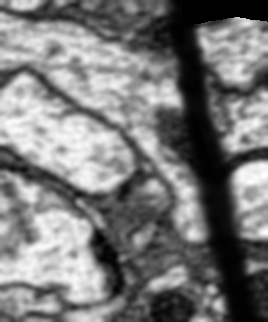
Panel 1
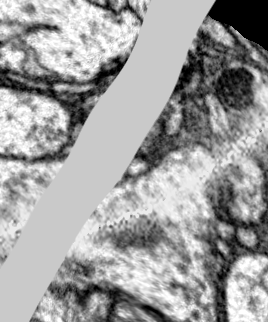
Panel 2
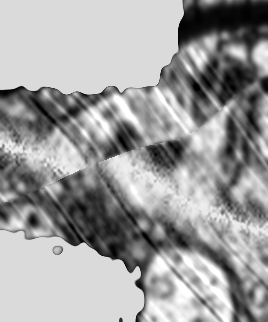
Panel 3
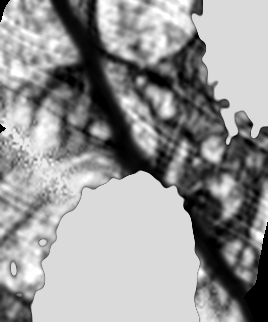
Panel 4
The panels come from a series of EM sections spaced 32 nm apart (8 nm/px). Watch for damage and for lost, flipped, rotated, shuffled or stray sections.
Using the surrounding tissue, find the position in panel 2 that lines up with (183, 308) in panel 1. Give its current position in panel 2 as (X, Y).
(241, 98)

